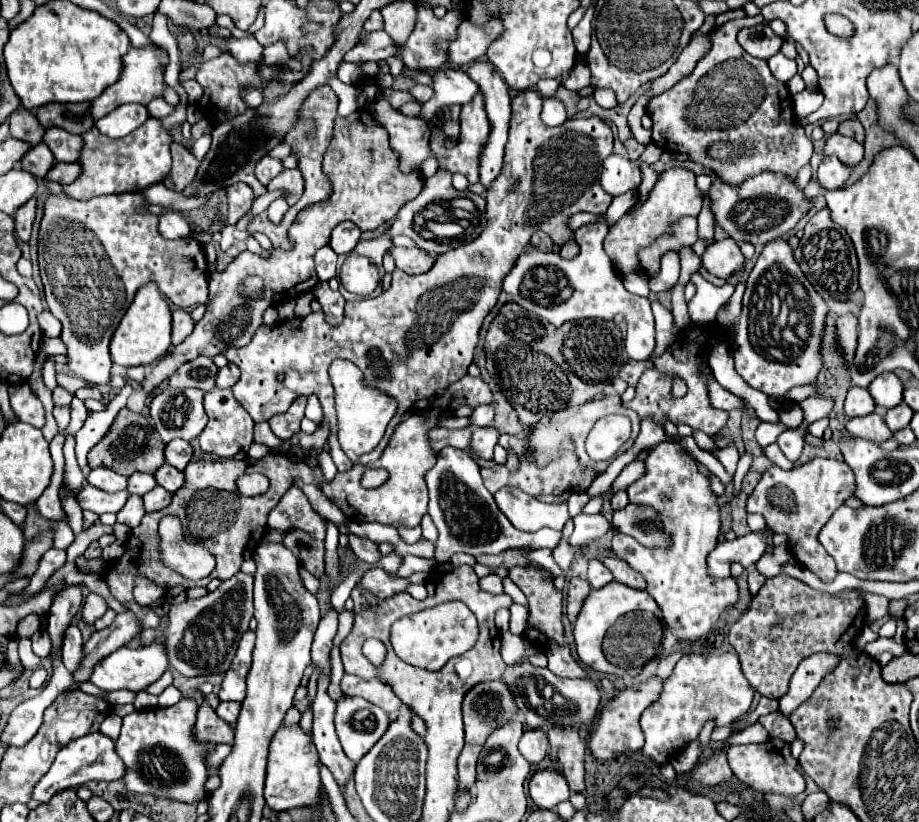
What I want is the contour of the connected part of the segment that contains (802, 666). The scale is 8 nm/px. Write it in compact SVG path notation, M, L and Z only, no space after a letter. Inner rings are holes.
M815 653L803 659L791 677L789 691L779 699L779 711L783 715L789 715L803 701L807 701L815 687L835 669L835 665L839 665L839 659L843 659L843 655L831 653Z

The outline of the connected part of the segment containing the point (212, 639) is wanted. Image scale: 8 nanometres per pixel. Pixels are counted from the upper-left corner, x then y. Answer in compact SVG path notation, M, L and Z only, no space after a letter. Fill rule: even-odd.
M237 573L205 597L175 603L169 609L167 655L169 663L185 677L225 673L231 667L241 635L253 617L253 577Z

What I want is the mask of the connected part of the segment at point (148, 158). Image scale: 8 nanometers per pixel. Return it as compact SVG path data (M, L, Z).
M147 119L141 127L137 127L133 133L113 139L103 133L99 133L97 127L91 131L85 131L83 135L83 147L79 155L81 173L79 179L71 185L63 185L65 195L73 199L91 199L99 195L113 195L113 193L127 193L127 191L141 191L153 183L161 183L165 175L171 169L171 135L163 129L159 119Z

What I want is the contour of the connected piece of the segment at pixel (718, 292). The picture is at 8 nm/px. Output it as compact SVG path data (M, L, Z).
M699 271L691 275L691 283L695 283L697 293L689 301L689 317L693 323L709 327L715 323L717 311L729 301L735 287L729 283L725 283L723 287L715 287L709 281L705 281Z

